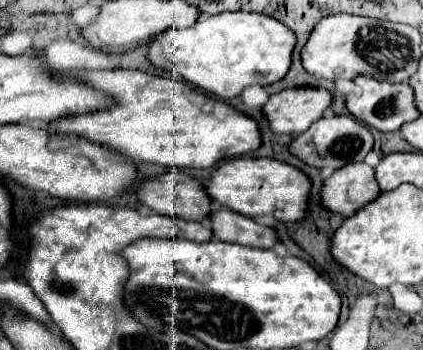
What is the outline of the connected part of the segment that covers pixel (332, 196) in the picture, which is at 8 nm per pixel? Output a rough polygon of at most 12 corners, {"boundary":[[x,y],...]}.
{"boundary":[[351,163],[325,179],[321,201],[349,217],[381,189],[375,169]]}

